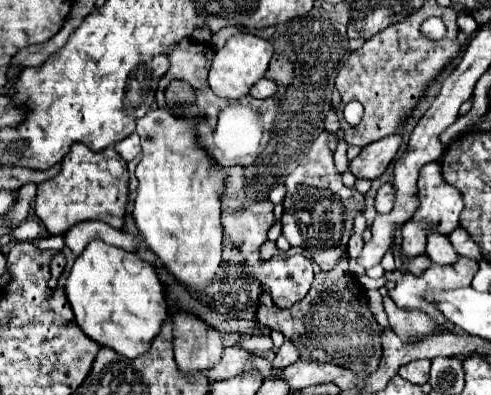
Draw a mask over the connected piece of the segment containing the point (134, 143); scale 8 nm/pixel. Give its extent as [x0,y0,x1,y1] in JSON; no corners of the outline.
[114,132,140,162]

